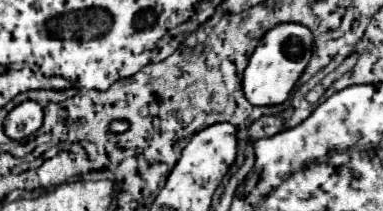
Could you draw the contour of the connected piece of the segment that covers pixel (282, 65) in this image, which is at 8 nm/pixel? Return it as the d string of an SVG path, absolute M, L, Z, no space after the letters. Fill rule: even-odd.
M281 23L265 33L259 47L249 59L249 65L243 73L243 91L245 99L251 105L281 105L287 101L291 89L299 81L313 53L313 35L305 25L299 23Z

